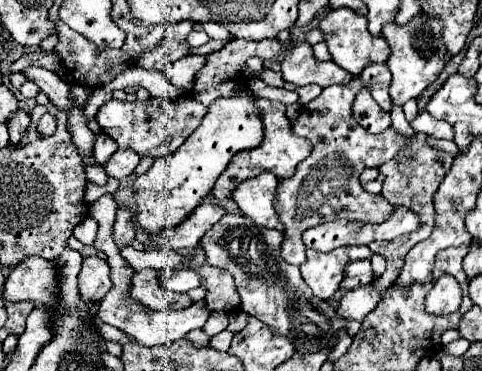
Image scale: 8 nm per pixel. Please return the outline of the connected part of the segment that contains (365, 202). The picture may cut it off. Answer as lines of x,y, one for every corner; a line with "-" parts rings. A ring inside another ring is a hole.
384,62
372,64
350,84
324,88
316,100
302,106
298,118
292,122
292,132
296,136
308,138
314,150
304,162
300,162
300,166
296,166
294,176
282,178
276,188
276,196
274,196
276,214
284,226
284,240
282,240
280,256
286,262
306,260
306,254
304,254
306,246
302,242
302,232
312,226
318,226
336,218
380,224
390,216
392,204
381,194
366,192
360,186
358,176
366,168
378,168
384,162
392,160
400,150
404,150
408,138
400,136
392,128
388,128
382,134
368,134
362,126
354,122
352,112
350,112
354,94
364,86
362,82
390,82
390,80
392,76

